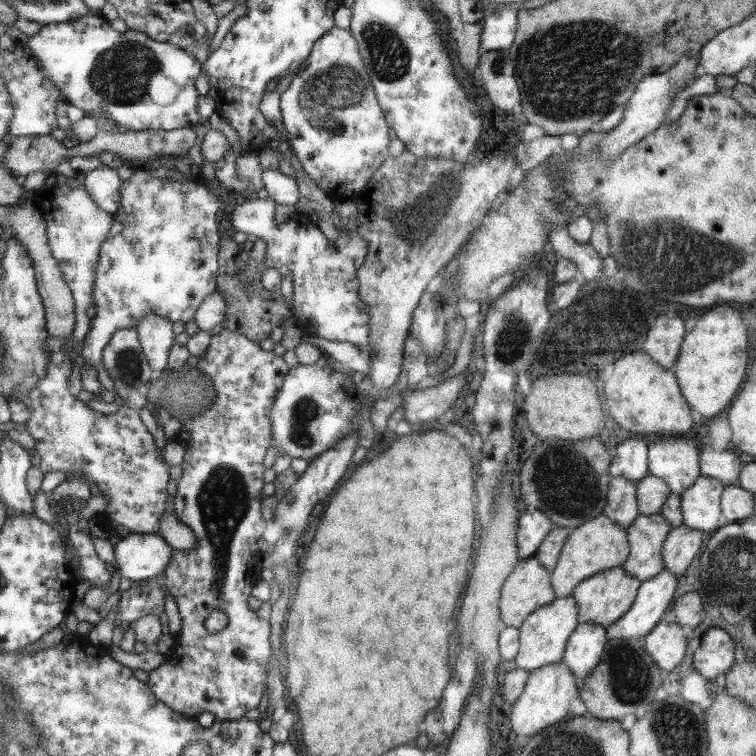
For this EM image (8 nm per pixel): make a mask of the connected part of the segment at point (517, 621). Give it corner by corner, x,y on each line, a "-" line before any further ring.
534,558
518,560
499,592
499,612
503,624
519,628
535,608
555,600
550,572

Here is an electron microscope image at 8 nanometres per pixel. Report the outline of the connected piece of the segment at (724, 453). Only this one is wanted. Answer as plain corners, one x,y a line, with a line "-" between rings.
705,446
699,455
699,468
705,478
715,478
721,484
733,484
737,480
737,474
741,470
739,458
731,450
715,450
711,446

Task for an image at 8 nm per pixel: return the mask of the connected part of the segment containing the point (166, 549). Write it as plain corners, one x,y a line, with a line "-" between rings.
129,534
120,539
113,550
104,550
106,556
111,560
115,570
121,577
136,583
148,579
154,579
162,574
167,564
170,563
170,555
173,553
170,545
163,538
149,534

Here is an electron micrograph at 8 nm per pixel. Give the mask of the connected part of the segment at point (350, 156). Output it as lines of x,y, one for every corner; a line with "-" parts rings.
331,28
311,48
305,67
297,72
287,89
279,96
281,122
287,138
303,172
315,182
315,186
333,200
354,198
365,189
371,175
387,160
387,144
390,144
389,128
385,113
369,84
369,73
358,52
358,44
349,29

